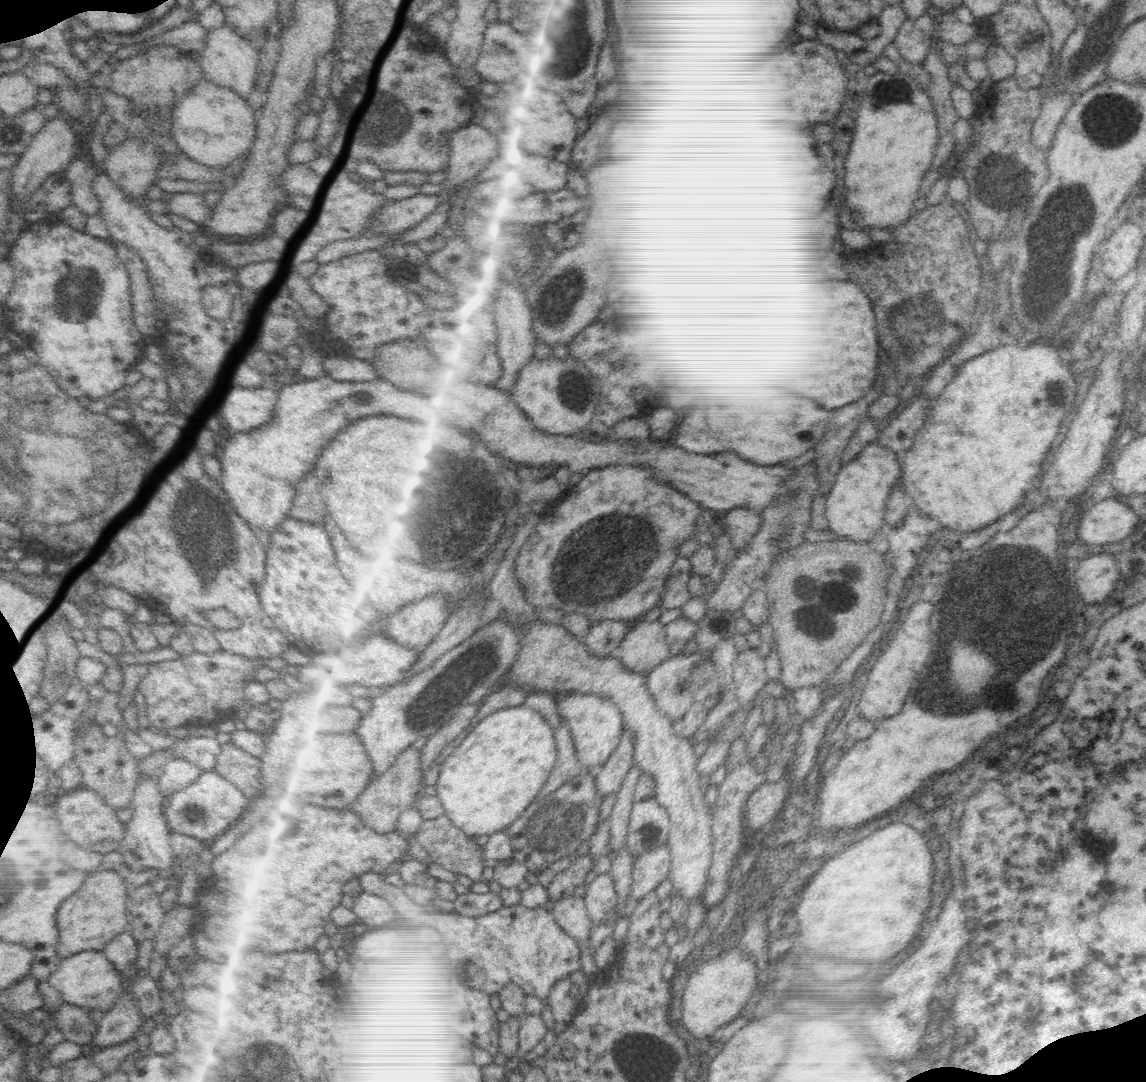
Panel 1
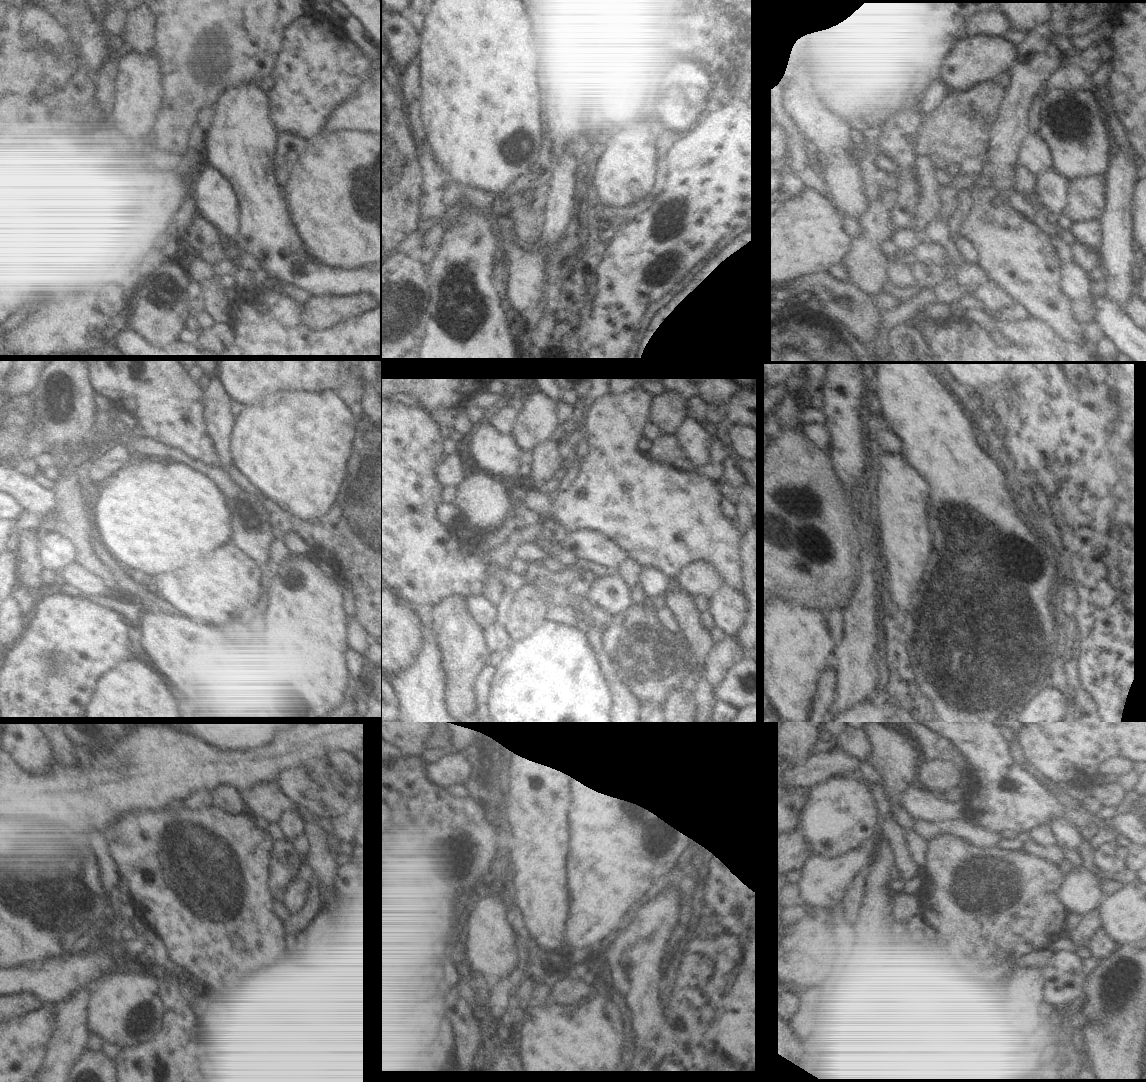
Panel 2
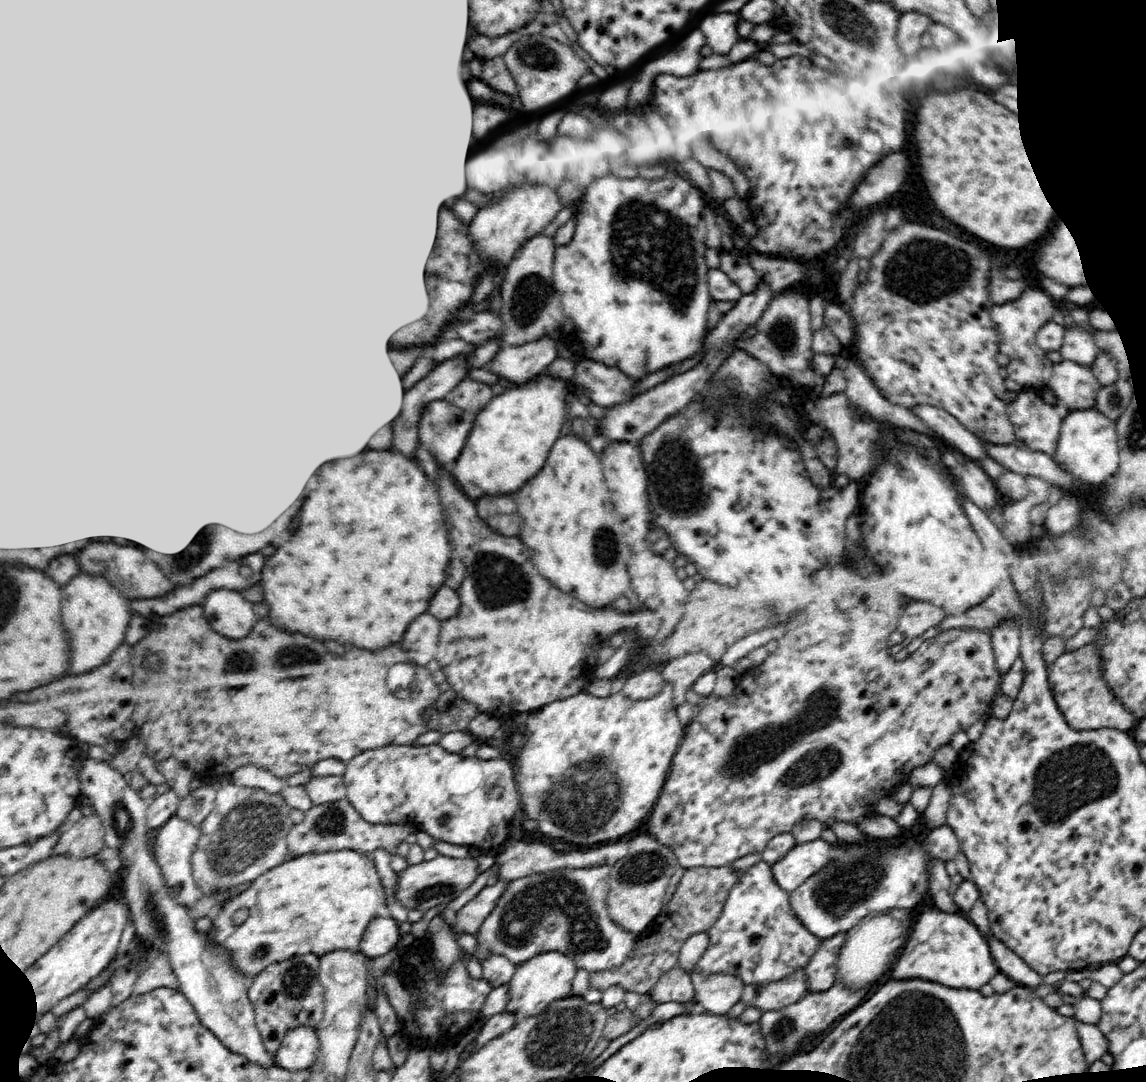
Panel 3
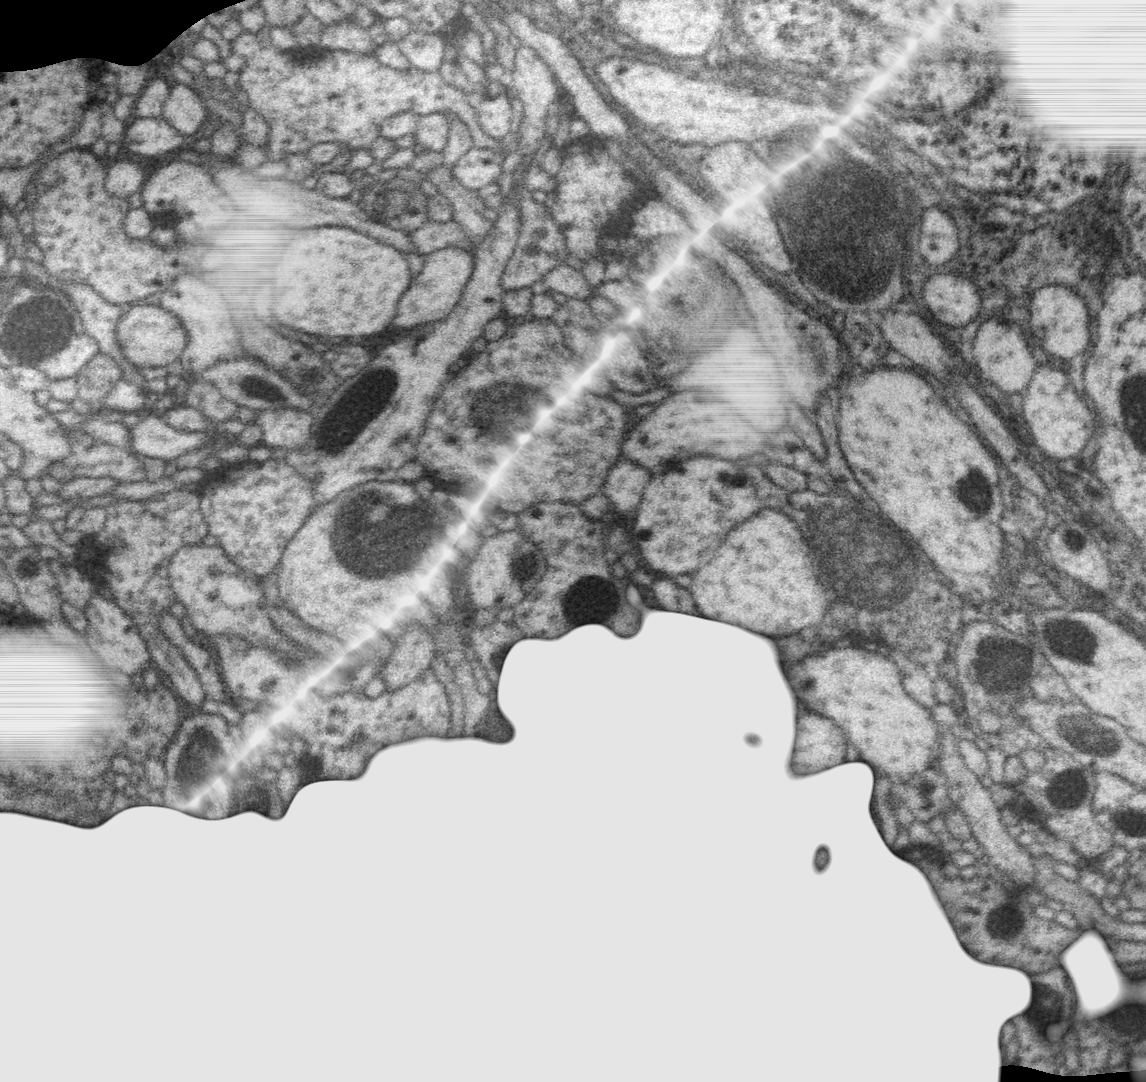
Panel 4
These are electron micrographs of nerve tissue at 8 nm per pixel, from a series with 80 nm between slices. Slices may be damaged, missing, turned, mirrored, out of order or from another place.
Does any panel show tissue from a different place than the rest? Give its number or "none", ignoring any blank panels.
3

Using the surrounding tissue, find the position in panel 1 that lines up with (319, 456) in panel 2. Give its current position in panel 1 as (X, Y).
(843, 347)

